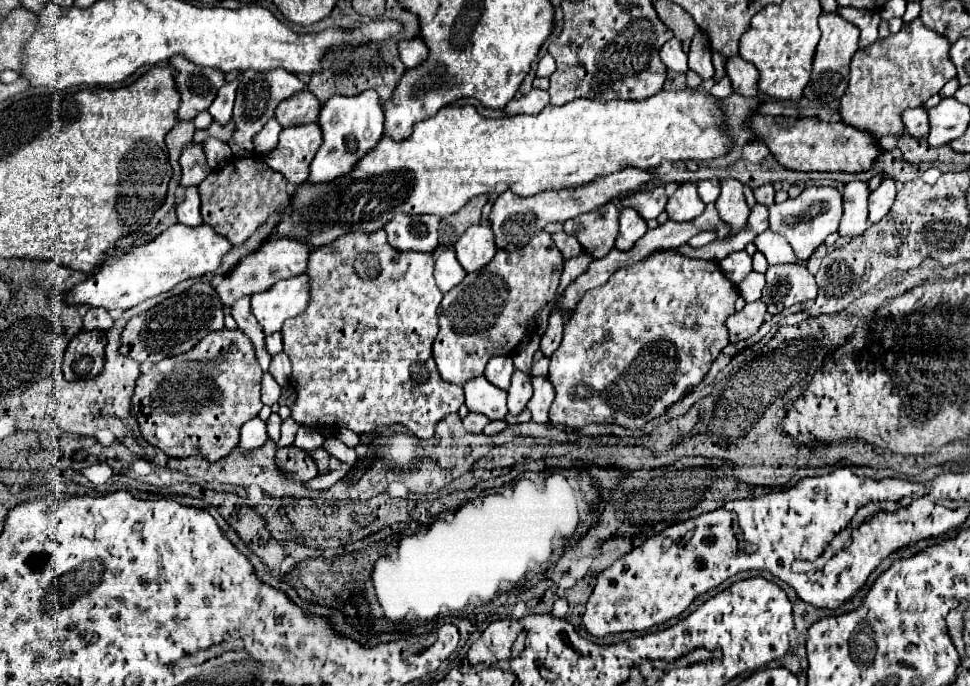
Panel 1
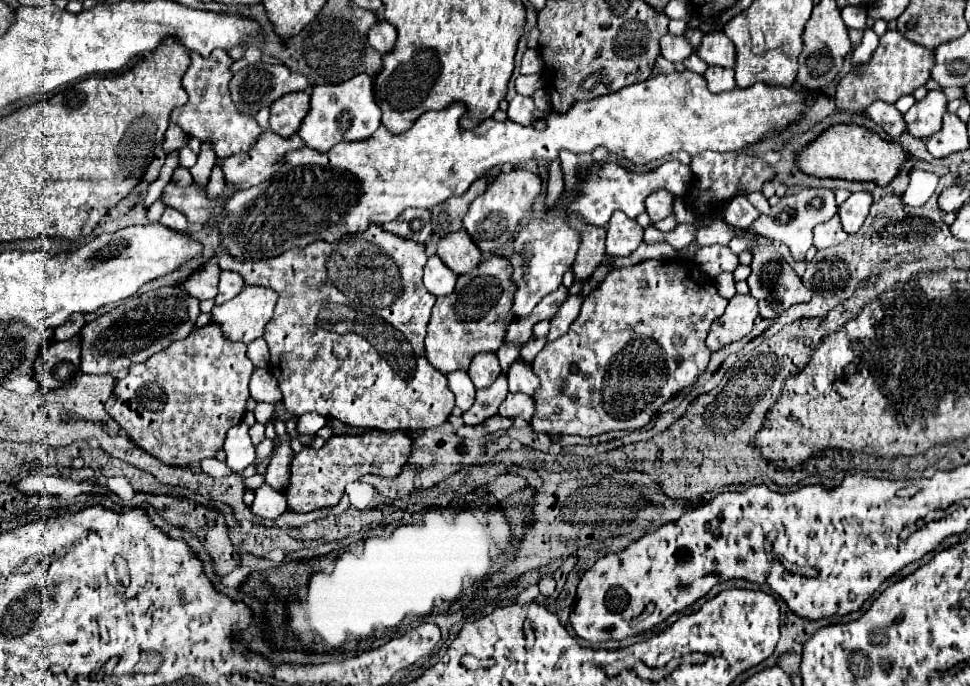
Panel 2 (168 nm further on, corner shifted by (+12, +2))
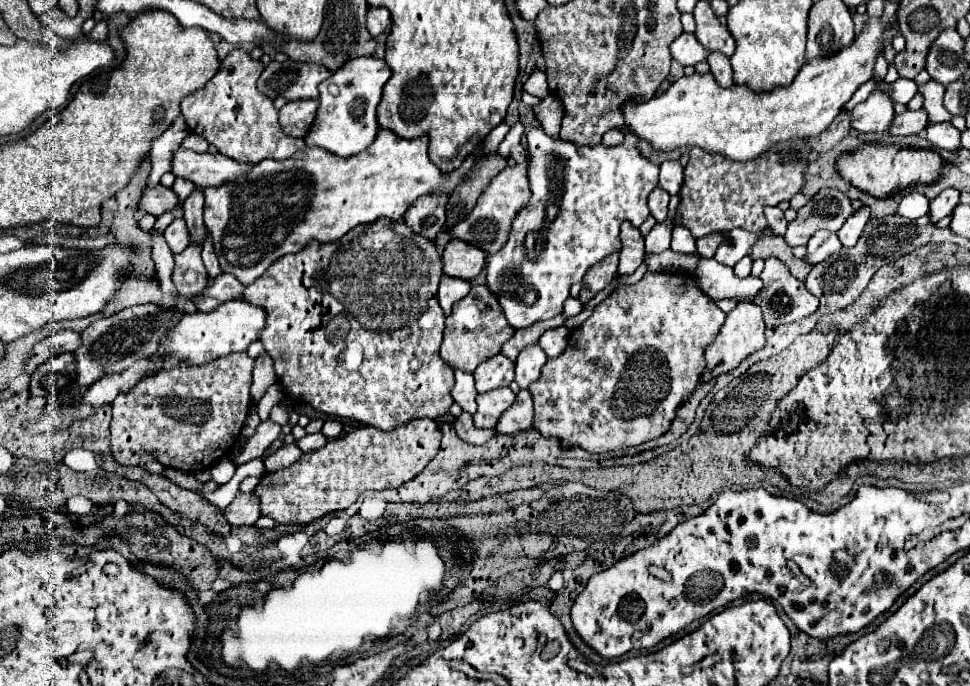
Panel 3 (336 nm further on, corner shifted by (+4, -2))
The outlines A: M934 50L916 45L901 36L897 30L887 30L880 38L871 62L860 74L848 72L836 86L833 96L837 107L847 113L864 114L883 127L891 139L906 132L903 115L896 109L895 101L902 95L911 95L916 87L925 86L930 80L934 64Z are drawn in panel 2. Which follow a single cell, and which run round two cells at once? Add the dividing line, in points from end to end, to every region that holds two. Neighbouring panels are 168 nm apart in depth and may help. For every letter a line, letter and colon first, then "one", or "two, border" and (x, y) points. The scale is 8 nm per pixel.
A: two, border (893, 104), (880, 99), (873, 100), (863, 110), (864, 113)

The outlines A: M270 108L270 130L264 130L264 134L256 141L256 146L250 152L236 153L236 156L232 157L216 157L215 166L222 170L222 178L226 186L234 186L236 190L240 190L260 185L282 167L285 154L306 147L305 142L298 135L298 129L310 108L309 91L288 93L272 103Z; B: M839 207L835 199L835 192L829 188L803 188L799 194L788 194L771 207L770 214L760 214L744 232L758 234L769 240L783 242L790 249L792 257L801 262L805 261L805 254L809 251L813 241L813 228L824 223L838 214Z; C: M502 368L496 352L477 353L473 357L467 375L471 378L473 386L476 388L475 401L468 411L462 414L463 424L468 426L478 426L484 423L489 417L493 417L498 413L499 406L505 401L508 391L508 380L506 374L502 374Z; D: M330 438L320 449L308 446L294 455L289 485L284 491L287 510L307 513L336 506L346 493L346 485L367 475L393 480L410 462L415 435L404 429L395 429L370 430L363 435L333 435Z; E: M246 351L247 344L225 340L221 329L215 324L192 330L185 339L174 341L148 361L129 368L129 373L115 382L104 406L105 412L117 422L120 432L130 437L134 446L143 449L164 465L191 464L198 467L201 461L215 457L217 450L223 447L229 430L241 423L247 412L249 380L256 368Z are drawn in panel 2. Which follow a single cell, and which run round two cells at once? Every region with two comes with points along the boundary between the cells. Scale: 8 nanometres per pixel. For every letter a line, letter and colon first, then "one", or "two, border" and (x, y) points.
A: two, border (270, 130), (283, 137), (290, 136), (294, 132), (297, 133)
B: one
C: two, border (501, 374), (488, 386), (476, 390)
D: one
E: one

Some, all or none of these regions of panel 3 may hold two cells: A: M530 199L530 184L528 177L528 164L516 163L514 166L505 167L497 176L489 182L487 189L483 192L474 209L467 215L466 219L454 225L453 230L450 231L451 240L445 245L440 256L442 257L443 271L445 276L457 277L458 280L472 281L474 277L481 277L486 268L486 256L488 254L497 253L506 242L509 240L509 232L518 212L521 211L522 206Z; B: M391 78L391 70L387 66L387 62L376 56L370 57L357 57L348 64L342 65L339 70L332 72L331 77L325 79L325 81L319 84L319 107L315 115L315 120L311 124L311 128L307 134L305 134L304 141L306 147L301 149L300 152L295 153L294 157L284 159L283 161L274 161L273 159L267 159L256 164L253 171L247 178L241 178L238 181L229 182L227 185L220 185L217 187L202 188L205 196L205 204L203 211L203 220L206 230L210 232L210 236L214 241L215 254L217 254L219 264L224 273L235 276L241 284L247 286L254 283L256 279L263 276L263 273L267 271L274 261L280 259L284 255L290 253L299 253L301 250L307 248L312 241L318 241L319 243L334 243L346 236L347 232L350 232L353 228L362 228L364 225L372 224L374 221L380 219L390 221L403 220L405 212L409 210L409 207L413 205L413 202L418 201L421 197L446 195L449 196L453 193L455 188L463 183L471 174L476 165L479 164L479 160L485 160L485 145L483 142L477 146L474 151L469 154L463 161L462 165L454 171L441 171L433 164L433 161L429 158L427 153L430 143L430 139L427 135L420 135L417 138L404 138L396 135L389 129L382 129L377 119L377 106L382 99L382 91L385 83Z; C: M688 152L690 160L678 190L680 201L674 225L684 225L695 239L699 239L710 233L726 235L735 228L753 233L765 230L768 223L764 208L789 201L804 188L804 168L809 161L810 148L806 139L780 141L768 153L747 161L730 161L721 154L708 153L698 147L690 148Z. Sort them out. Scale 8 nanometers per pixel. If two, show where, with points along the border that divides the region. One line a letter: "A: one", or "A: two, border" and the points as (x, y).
A: two, border (452, 238), (458, 238), (474, 244), (487, 254)
B: two, border (381, 128), (363, 150), (350, 155), (335, 154), (319, 146), (306, 146)
C: one

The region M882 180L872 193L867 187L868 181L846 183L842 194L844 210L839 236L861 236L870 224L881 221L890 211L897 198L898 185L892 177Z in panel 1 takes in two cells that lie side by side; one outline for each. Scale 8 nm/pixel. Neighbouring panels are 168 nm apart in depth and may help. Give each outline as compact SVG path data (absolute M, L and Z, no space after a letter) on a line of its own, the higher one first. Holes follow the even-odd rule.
M892 177L883 178L880 185L871 193L868 202L868 224L877 223L890 211L897 198L898 185Z
M851 181L846 183L843 195L843 217L838 229L839 236L863 235L868 224L868 202L871 191L868 181Z

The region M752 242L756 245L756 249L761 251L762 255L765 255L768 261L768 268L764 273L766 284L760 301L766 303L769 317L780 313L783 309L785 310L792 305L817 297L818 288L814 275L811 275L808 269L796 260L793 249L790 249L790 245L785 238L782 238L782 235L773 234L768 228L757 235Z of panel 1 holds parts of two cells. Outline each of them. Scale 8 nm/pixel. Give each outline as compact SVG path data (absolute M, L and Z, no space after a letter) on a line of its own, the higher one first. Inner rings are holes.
M770 229L760 233L752 241L756 249L765 255L768 265L796 263L795 254L782 235L773 234Z
M800 262L768 265L760 301L766 303L769 317L797 303L815 299L818 294L814 275Z

